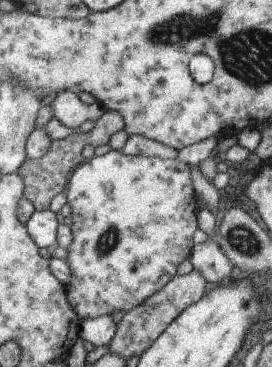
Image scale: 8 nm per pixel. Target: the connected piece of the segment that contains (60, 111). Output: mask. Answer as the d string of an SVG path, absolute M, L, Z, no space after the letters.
M63 91L57 94L49 104L52 117L67 128L77 129L82 122L96 121L103 114L103 107L93 101L86 105L72 92Z

